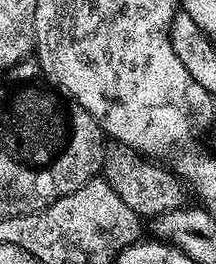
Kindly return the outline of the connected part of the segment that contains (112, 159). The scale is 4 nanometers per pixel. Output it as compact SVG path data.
M115 142L105 147L104 160L101 164L100 172L103 179L118 194L118 198L141 218L151 218L183 207L187 201L185 198L188 198L187 185L175 171L151 164L153 163L136 149Z

